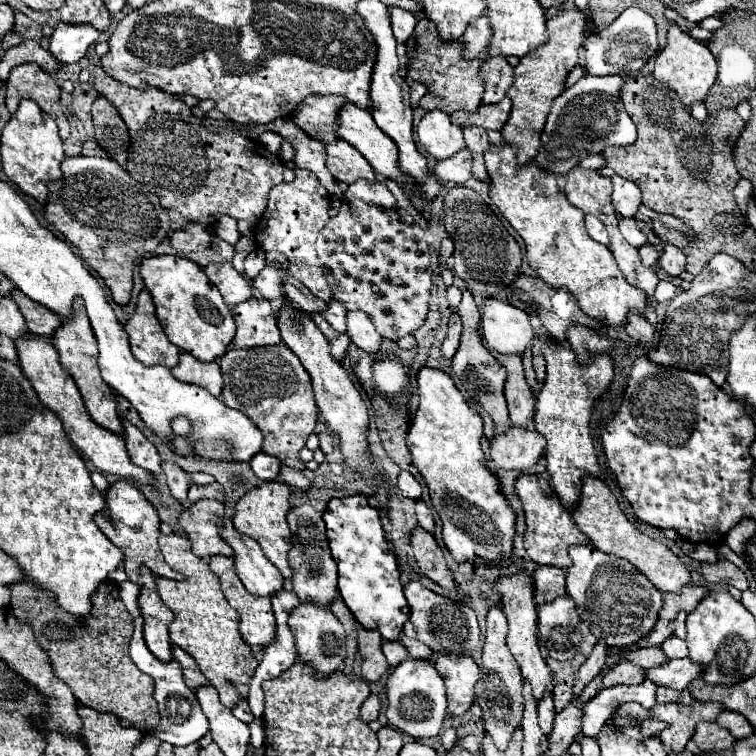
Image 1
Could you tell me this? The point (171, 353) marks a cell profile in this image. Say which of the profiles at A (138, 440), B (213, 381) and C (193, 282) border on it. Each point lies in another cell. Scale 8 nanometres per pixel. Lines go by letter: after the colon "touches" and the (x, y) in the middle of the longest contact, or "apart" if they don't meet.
A: apart
B: touches (178, 360)
C: touches (159, 321)

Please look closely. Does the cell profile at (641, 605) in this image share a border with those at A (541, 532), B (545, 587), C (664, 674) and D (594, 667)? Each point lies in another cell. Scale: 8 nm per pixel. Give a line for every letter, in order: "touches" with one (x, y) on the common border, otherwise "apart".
A: touches (568, 553)
B: touches (564, 582)
C: apart
D: touches (605, 643)

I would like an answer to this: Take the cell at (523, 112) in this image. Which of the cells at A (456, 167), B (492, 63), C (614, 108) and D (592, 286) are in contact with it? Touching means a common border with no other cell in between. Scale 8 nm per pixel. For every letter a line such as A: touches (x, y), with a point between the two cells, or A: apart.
A: apart
B: touches (511, 82)
C: touches (545, 122)
D: touches (515, 154)

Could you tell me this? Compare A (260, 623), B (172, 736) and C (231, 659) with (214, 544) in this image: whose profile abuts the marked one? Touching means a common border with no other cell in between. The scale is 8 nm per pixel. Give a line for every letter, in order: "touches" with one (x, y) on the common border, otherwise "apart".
A: touches (222, 555)
B: apart
C: touches (191, 548)

